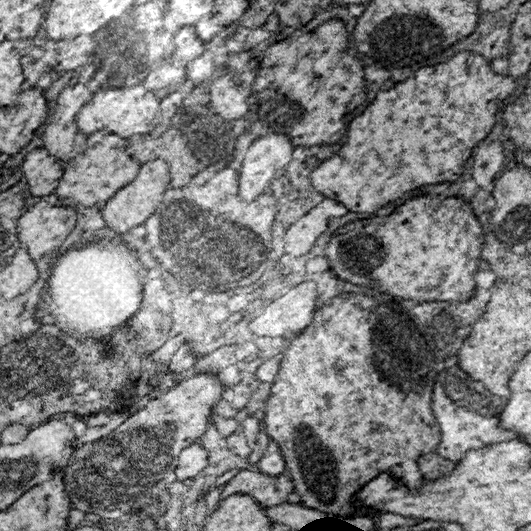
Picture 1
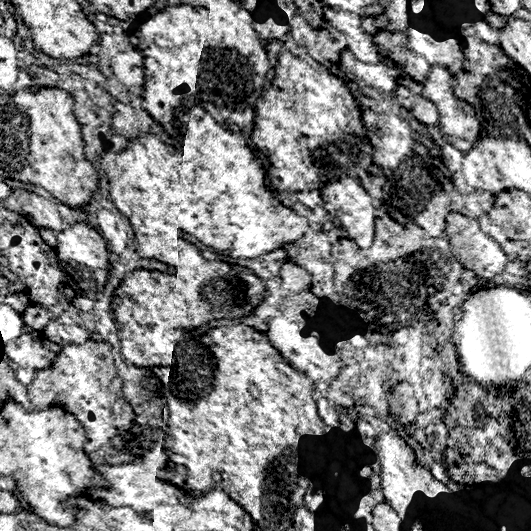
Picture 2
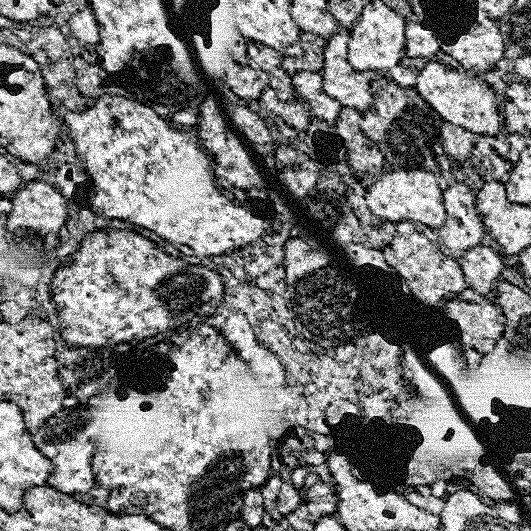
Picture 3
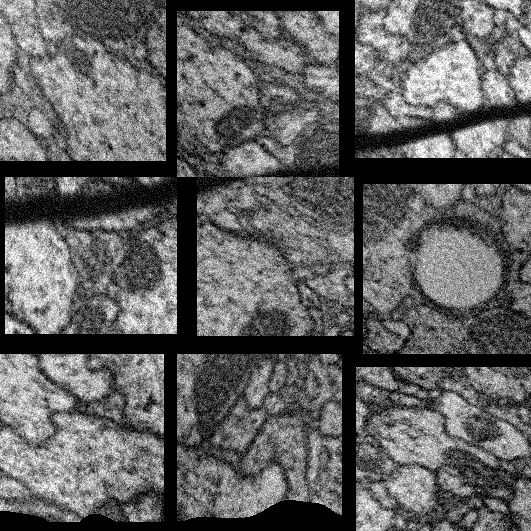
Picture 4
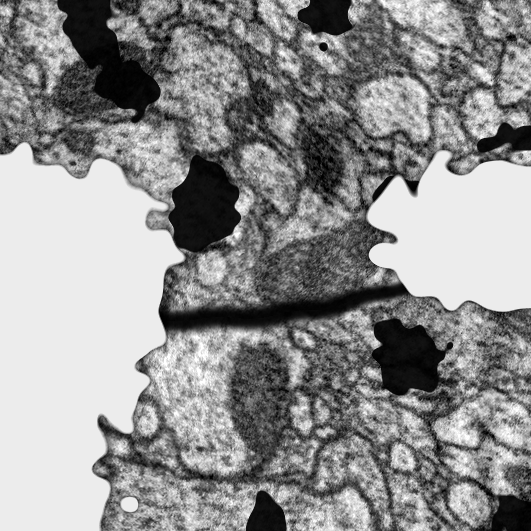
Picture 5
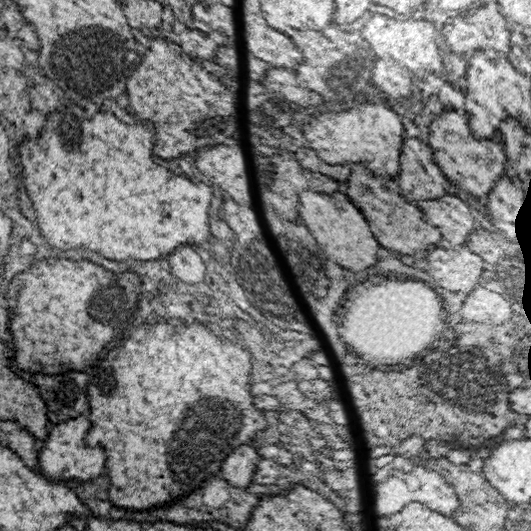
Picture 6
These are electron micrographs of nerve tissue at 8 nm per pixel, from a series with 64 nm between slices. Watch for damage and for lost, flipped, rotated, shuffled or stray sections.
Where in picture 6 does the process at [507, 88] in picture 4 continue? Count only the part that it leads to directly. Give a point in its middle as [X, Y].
[420, 179]

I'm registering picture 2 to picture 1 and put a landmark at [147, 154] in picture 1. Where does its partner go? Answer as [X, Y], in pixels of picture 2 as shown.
[471, 211]

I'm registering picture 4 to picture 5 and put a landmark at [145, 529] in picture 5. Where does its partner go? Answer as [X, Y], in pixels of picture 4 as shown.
[92, 481]

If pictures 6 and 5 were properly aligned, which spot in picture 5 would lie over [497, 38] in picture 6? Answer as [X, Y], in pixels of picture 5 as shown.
[528, 26]

